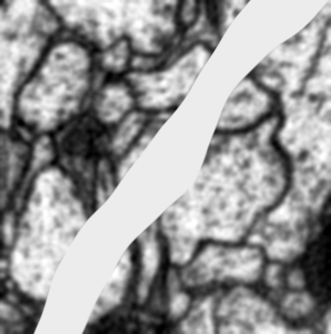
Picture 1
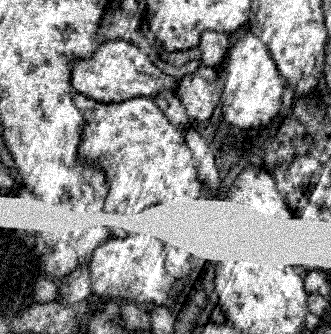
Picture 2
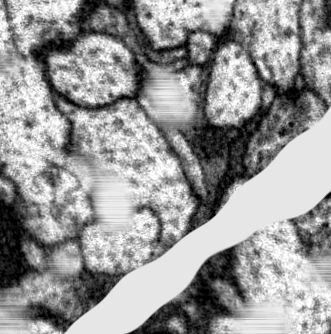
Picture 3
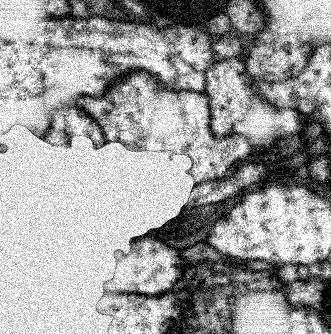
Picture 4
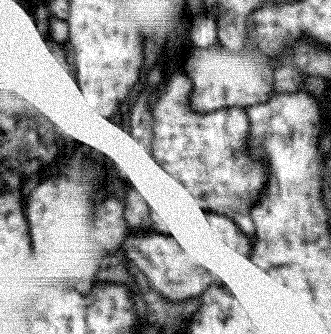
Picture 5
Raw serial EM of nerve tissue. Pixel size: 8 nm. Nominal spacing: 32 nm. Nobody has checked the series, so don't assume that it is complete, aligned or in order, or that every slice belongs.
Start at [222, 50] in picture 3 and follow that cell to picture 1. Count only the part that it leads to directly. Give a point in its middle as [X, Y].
[47, 101]

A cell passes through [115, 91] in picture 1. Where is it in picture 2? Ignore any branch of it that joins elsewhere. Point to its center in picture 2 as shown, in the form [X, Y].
[198, 91]

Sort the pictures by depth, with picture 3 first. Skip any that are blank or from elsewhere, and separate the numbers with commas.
3, 2, 5, 4, 1

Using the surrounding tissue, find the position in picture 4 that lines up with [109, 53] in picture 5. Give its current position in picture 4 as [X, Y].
[276, 221]

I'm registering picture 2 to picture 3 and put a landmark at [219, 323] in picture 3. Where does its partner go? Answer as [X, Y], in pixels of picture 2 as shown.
[199, 330]

